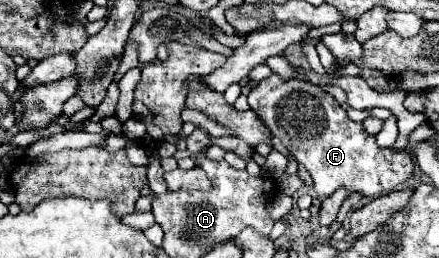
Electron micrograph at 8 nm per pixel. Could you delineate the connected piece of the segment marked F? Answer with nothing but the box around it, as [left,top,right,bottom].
[248,74,412,198]

